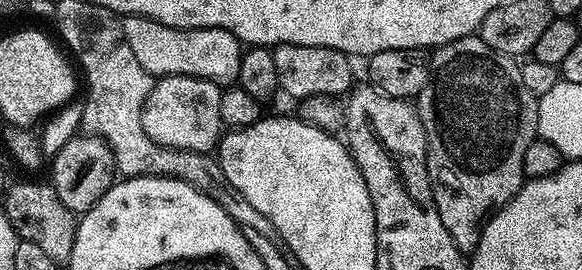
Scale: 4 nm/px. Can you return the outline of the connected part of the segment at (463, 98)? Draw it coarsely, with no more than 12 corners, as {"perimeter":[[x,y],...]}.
{"perimeter":[[478,34],[430,53],[435,212],[474,252],[519,193],[539,102]]}

